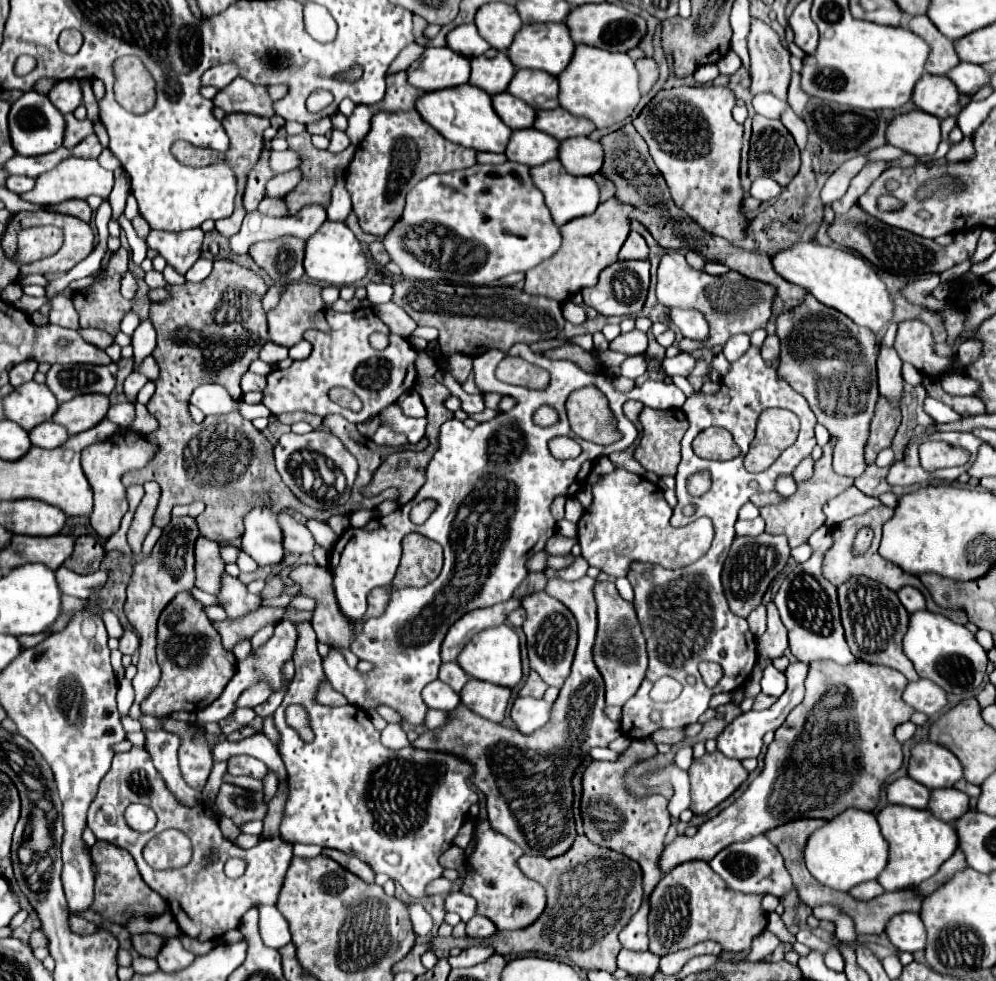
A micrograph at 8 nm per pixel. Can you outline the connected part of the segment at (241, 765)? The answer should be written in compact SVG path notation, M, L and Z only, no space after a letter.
M238 755L228 759L228 773L230 775L250 775L254 779L264 779L268 769L262 761L248 757L248 755Z

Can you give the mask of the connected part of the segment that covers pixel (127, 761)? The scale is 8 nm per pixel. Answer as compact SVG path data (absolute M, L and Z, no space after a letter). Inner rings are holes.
M132 747L126 753L118 753L112 759L110 771L102 777L102 783L98 787L98 793L94 801L90 803L88 811L88 827L94 831L94 835L102 841L110 841L114 845L120 845L126 849L138 869L142 879L160 893L178 921L182 933L188 937L194 937L198 941L212 941L216 937L222 937L226 931L232 931L240 925L242 915L246 909L256 907L256 903L275 905L286 875L286 869L292 859L292 845L286 843L280 837L262 839L256 847L244 851L236 847L232 841L222 837L222 831L216 821L208 819L202 807L184 807L176 801L176 797L166 789L166 783L162 783L162 777L158 777L158 771L152 765L152 759L144 747ZM132 803L142 803L152 807L158 813L158 823L148 833L138 833L130 829L124 821L124 811ZM176 827L184 831L192 845L194 845L194 859L190 865L182 869L168 869L168 871L154 871L144 859L142 849L146 841L168 829ZM230 857L240 857L246 861L246 871L238 879L230 879L224 875L224 863Z

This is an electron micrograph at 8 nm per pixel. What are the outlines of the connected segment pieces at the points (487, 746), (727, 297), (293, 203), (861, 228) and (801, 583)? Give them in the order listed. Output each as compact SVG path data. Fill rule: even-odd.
M552 577L548 581L546 593L554 595L558 601L562 601L576 617L578 621L578 647L572 663L572 671L566 679L566 683L560 689L558 699L554 701L552 715L548 723L540 729L536 729L530 735L524 735L516 729L506 729L498 723L492 723L488 719L478 717L472 713L468 707L458 705L454 711L454 719L434 731L426 731L414 741L416 749L426 749L426 751L440 751L440 753L450 753L462 761L468 761L474 771L470 775L470 781L486 795L486 809L488 809L488 819L496 831L518 843L524 853L528 855L542 855L542 857L558 857L564 851L568 851L576 839L576 829L574 829L574 815L572 815L572 785L570 777L574 775L574 769L580 767L580 763L588 757L590 747L606 745L614 741L620 735L620 725L610 721L602 709L604 709L604 683L602 675L594 667L592 659L592 645L594 645L594 635L596 635L596 603L594 603L594 579L582 577L578 581L564 581L560 577Z
M672 251L662 257L660 267L658 267L658 287L656 287L658 303L664 307L688 307L702 311L710 325L710 337L704 345L700 343L680 343L680 351L696 351L700 347L712 349L716 345L724 345L732 335L736 333L746 333L750 335L756 329L766 329L766 323L772 315L772 301L776 297L776 289L770 283L754 281L738 271L728 271L722 277L712 277L706 271L696 271L692 269L684 253Z
M302 131L300 135L294 135L294 137L286 137L286 141L288 141L288 149L300 155L300 165L298 165L298 169L302 171L300 183L298 183L290 193L286 193L286 197L284 197L288 213L294 215L294 213L296 213L302 205L306 205L306 203L322 203L322 205L328 205L328 203L330 203L330 189L332 189L332 185L334 185L334 171L336 171L336 167L342 167L342 169L348 167L350 159L354 157L354 149L346 149L344 153L330 155L330 153L320 151L320 149L316 149L316 147L312 145L308 131Z
M854 203L844 215L834 217L834 221L828 227L828 235L838 245L848 247L852 251L858 251L874 267L888 271L892 275L904 275L904 277L914 279L914 277L920 277L924 273L942 273L942 271L962 263L962 261L968 261L976 251L976 241L980 237L980 229L956 233L954 243L948 247L942 247L942 245L934 243L932 239L926 239L926 237L914 235L910 231L886 225L884 221L862 211L858 203Z
M820 527L818 531L812 533L810 541L814 547L814 555L806 561L794 567L794 571L784 579L780 585L774 603L780 611L780 619L788 629L788 643L790 643L790 653L804 663L812 663L814 659L830 659L840 665L856 661L852 655L846 639L844 639L844 629L840 623L840 611L838 611L838 599L836 599L836 587L832 583L826 583L820 571L822 555L826 547L830 547L830 529Z

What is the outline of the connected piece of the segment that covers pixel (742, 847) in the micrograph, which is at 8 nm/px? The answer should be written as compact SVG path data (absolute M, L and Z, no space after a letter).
M756 835L756 837L748 839L748 841L728 845L724 851L720 851L710 861L710 867L734 891L742 891L742 893L772 893L772 895L780 897L780 895L784 895L784 893L794 889L794 885L790 883L790 873L784 867L780 851L764 835Z

